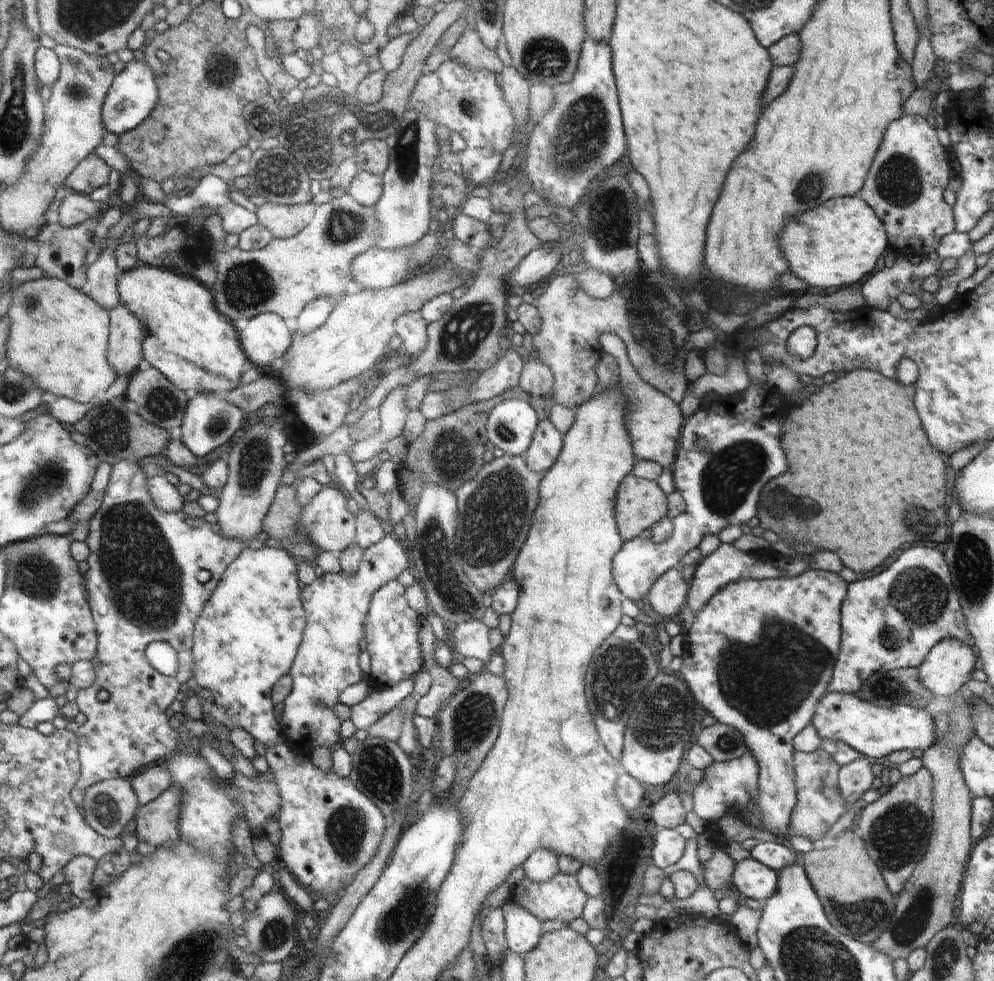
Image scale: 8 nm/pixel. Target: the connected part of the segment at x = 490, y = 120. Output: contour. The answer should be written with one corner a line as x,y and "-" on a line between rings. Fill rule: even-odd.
444,61
437,71
418,78
409,104
433,120
436,126
444,124
464,138
466,148
453,155
453,160
462,166
463,176
470,187
486,184
494,178
504,156
502,152
512,144
516,128
514,115
496,74
484,69
474,71
460,63

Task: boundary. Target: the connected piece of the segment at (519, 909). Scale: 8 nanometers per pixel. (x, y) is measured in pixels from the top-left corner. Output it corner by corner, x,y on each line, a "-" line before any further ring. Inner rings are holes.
510,900
503,904
505,939
508,948
525,955
539,943
543,935
543,922
518,903

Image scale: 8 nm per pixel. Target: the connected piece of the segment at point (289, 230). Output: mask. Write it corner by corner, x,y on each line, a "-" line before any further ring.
267,201
255,214
258,223
264,225
273,237
288,239
311,225
315,204
311,201
300,205
276,205

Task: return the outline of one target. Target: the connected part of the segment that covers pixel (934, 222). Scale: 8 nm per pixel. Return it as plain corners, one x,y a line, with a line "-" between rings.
903,114
897,121
888,125
859,196
872,206
883,221
894,254
905,256
917,254
925,258
930,253
936,252
944,236
955,231
952,208
942,198
944,188
948,186
950,178
955,173
954,169
948,166
950,161
951,156
946,154
946,150
940,146
936,138
936,130
924,120
923,116

